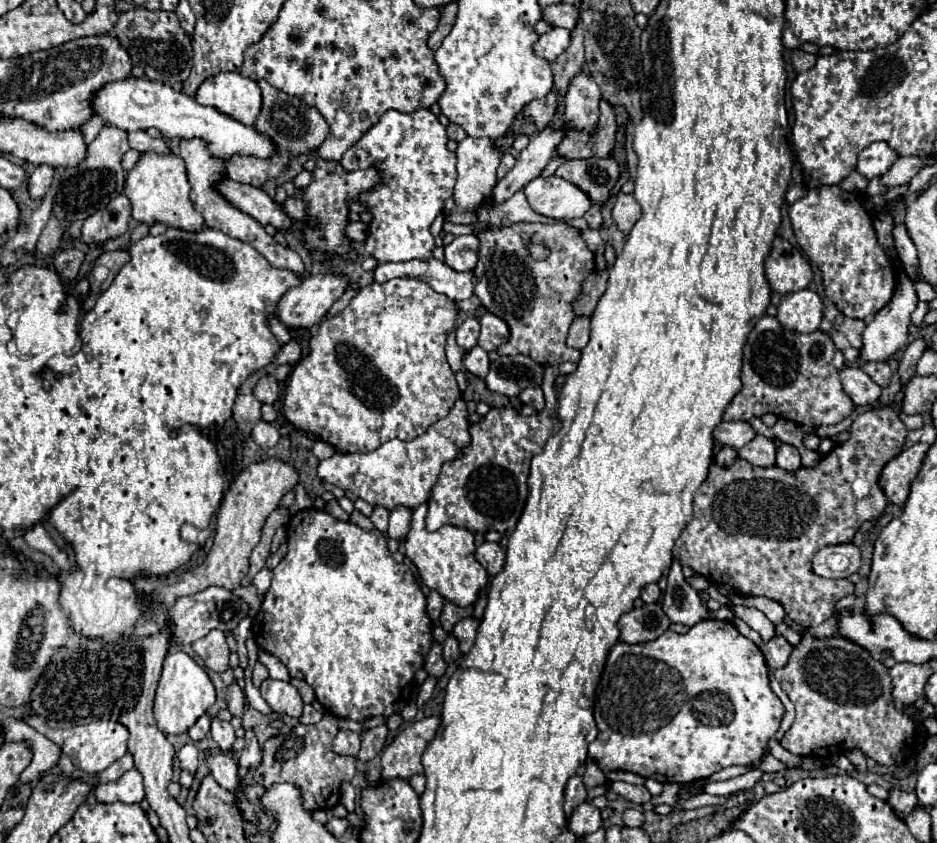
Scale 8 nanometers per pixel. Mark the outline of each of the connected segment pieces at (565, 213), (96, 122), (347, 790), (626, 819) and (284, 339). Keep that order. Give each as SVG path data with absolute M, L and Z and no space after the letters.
M557 175L547 179L537 177L523 191L535 213L553 219L577 219L591 207L589 197L579 187Z
M93 115L85 125L81 125L81 127L79 127L79 131L83 133L85 145L89 145L89 143L97 137L97 133L101 131L101 127L103 127L103 121L101 121L101 117L97 117L97 115Z
M349 783L341 785L341 803L345 805L345 809L351 813L355 811L355 789Z
M631 807L631 809L623 811L623 823L625 823L627 827L641 827L643 821L645 821L645 817L643 817L643 813L641 813L639 809Z
M269 319L269 325L271 325L271 331L273 331L273 335L277 337L277 341L279 341L279 345L287 345L289 341L291 341L291 337L289 337L289 329L279 321L279 319Z

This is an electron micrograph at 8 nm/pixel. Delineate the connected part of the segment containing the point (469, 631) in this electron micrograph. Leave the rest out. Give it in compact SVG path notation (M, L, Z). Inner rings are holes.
M469 617L469 619L463 619L463 621L459 621L459 623L455 625L453 635L455 635L455 639L459 641L459 649L461 649L463 655L467 655L469 649L473 647L477 627L479 627L479 621L475 621L475 619L471 619L471 617Z

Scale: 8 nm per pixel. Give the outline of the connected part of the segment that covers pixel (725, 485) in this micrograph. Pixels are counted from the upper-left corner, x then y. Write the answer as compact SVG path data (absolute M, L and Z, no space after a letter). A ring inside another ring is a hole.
M883 407L883 409L871 409L871 411L863 413L863 415L859 415L859 417L853 421L853 425L851 425L849 439L847 439L845 443L837 445L837 447L835 447L829 455L825 455L815 467L801 467L801 469L797 469L797 471L791 473L791 471L785 471L785 469L775 467L775 465L773 465L773 467L755 467L755 465L747 463L745 459L737 459L731 467L721 467L721 465L717 465L715 461L711 461L709 475L707 475L707 479L703 481L703 485L699 487L697 497L695 497L695 503L693 503L693 511L695 511L695 513L693 513L693 519L685 525L685 529L681 531L679 539L675 541L673 557L675 557L683 567L691 567L695 573L703 575L703 577L705 577L707 581L711 581L711 583L721 583L721 581L727 583L729 587L733 587L735 593L745 593L745 595L765 595L765 597L769 597L769 599L779 601L779 603L783 605L785 613L787 613L795 623L799 623L799 625L803 625L803 627L807 627L807 629L809 629L809 627L815 627L815 625L821 625L825 619L829 619L829 617L833 615L833 609L835 609L837 601L839 601L841 597L853 593L853 583L849 583L849 581L831 581L831 579L823 579L823 577L813 575L813 573L811 573L811 559L813 559L813 555L815 555L821 547L827 547L827 545L839 545L839 543L849 543L849 541L853 541L857 529L859 529L865 521L873 521L873 519L877 519L877 517L881 517L881 515L885 513L887 497L885 497L883 491L879 489L877 479L879 479L879 473L881 473L881 469L885 467L885 463L887 463L889 459L893 459L899 451L903 451L905 435L907 435L907 427L901 423L897 411L895 411L895 409L889 409L889 407ZM857 477L867 479L869 485L871 485L871 491L869 491L869 495L867 495L865 499L855 499L855 497L853 497L851 481L857 479ZM701 495L707 497L703 505L701 505Z

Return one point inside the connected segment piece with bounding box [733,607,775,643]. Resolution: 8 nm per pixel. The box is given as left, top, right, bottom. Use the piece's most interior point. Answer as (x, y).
(755, 619)

